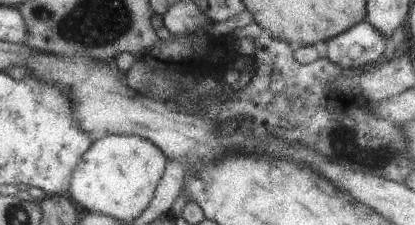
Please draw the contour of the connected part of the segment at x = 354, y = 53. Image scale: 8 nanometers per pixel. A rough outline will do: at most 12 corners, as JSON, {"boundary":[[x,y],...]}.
{"boundary":[[363,20],[324,42],[345,71],[373,62],[390,39]]}

